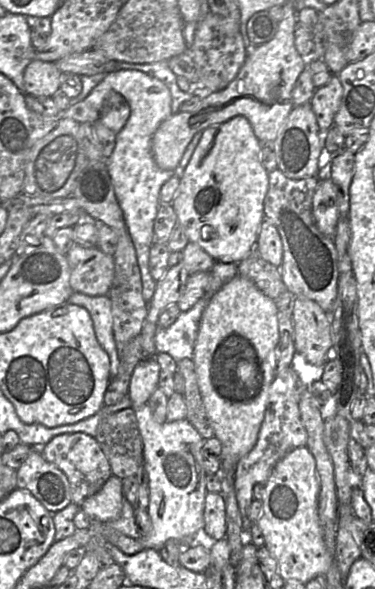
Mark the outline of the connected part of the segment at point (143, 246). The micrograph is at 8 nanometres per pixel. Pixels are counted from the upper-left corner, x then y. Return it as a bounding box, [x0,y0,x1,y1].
[55,70,175,302]

